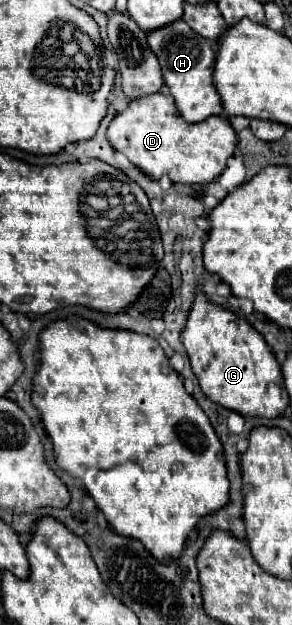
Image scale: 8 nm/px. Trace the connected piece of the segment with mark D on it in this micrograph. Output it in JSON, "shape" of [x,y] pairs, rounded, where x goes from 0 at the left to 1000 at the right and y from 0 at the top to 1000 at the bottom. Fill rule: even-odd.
{"shape":[[[555,147],[452,160],[425,179],[397,182],[370,202],[370,224],[390,240],[425,243],[486,275],[534,288],[575,282],[596,294],[705,294],[740,288],[808,240],[808,211],[774,186],[719,186],[671,198],[630,195],[596,173],[596,157]]]}

